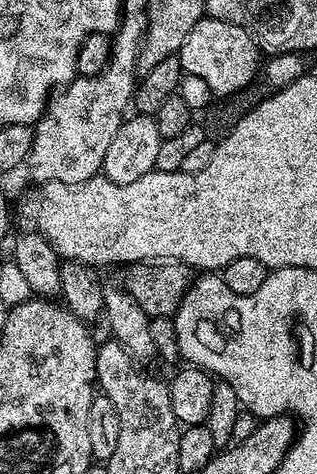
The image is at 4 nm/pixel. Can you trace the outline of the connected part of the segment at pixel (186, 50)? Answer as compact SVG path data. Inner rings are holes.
M203 17L199 23L192 25L192 33L184 37L184 45L180 45L177 55L183 72L205 80L214 97L243 91L255 82L254 74L260 71L260 48L253 35L240 25L209 17Z

